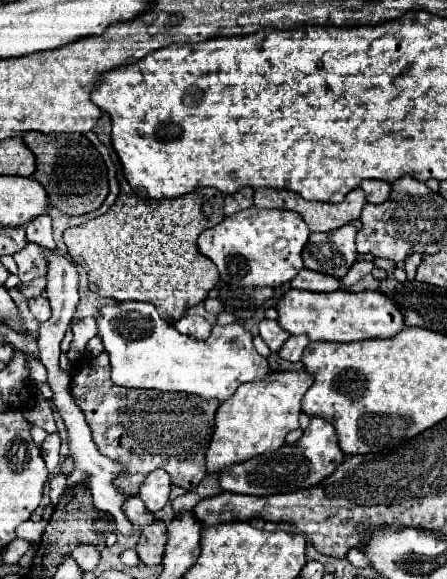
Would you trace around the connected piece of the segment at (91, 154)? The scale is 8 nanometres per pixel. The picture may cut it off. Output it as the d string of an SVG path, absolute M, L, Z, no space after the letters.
M27 131L23 135L25 145L33 151L37 159L37 169L33 179L37 179L49 193L49 201L65 215L85 215L101 207L109 193L107 185L107 167L97 153L97 149L89 143L85 135L69 133L69 135L43 135L37 131Z

